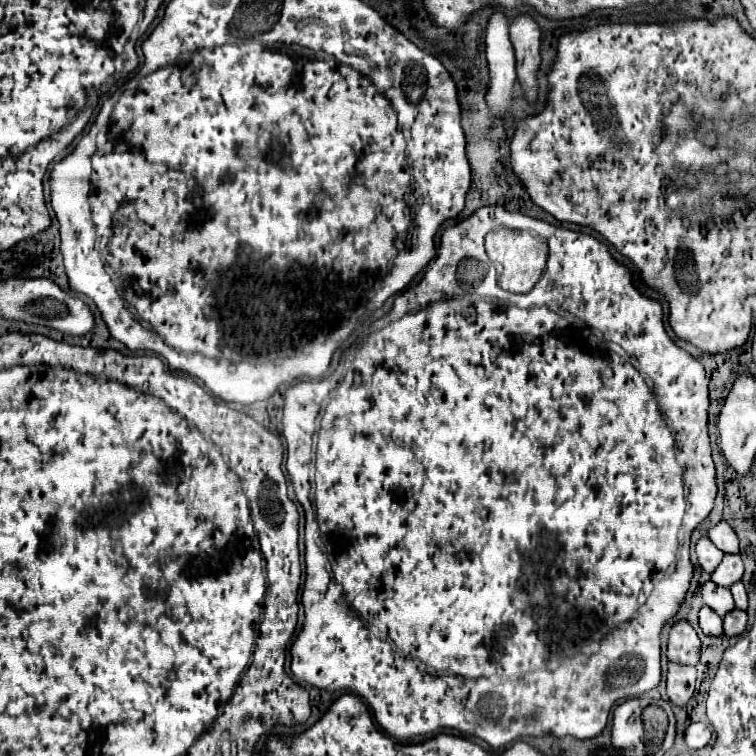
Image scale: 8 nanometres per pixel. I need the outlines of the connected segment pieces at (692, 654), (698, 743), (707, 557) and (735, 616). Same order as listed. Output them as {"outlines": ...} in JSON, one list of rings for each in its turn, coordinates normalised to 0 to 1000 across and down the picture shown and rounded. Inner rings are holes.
{"outlines":[[[[896,821],[882,845],[882,869],[885,874],[901,874],[903,880],[922,880],[927,848],[919,832],[909,821]]],[[[914,956],[914,959],[906,964],[906,985],[909,985],[914,993],[930,991],[938,980],[940,980],[940,964],[938,964],[933,956]]],[[[927,710],[919,721],[919,731],[922,731],[922,745],[930,755],[943,758],[943,753],[951,747],[956,731],[940,718],[938,710]]],[[[967,806],[959,816],[956,816],[956,835],[962,843],[975,843],[985,835],[988,827],[988,811],[980,806]]]]}

